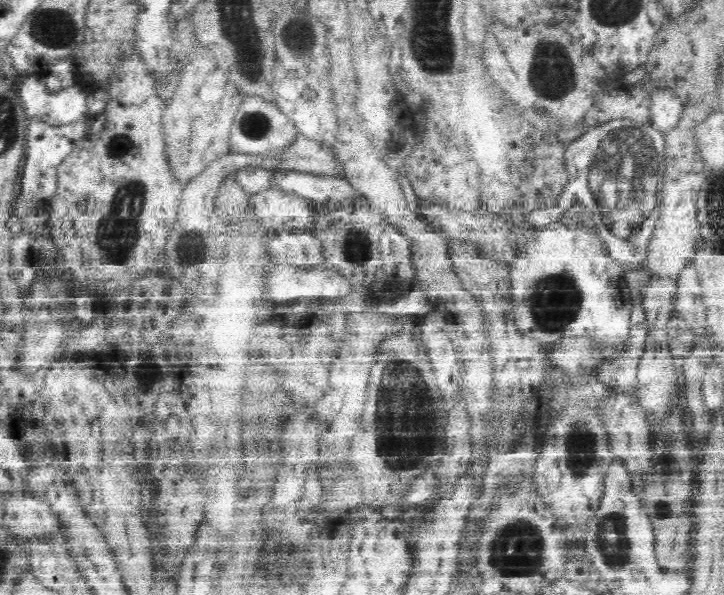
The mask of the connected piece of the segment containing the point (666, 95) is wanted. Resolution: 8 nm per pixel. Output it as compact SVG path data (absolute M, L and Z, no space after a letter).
M656 92L652 96L650 122L662 134L668 134L681 123L685 107L672 92Z

